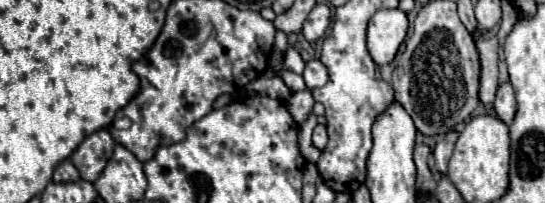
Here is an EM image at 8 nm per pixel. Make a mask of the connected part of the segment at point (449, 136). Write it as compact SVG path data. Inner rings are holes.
M448 131L440 143L436 143L434 147L434 157L436 157L436 165L438 165L438 171L446 171L446 165L448 165L448 159L454 151L454 143L458 139L458 131Z

